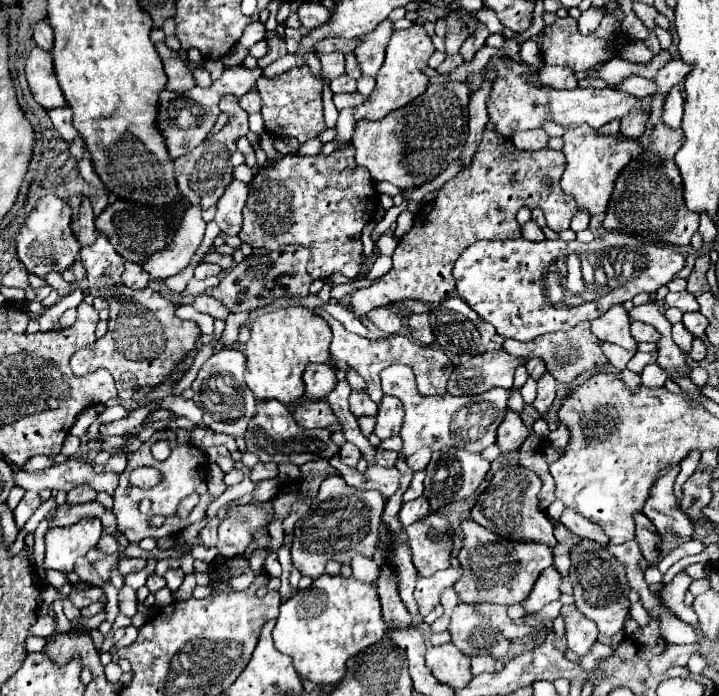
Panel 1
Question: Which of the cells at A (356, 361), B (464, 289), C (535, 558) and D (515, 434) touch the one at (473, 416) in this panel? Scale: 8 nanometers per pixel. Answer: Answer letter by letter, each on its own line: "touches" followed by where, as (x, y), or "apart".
A: touches (414, 380)
B: apart
C: apart
D: touches (499, 425)

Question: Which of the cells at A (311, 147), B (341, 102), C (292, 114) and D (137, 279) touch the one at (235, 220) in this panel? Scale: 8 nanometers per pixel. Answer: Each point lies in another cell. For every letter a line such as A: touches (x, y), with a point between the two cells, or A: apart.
A: apart
B: apart
C: apart
D: apart

